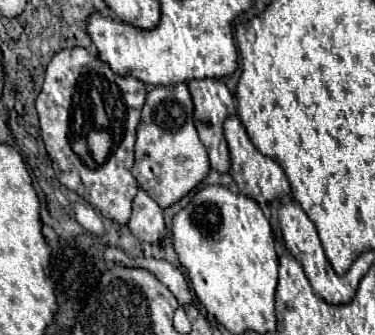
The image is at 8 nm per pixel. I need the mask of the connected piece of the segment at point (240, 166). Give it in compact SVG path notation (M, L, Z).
M229 117L225 121L225 137L227 137L227 143L229 143L229 153L231 153L231 177L235 179L239 191L243 195L247 195L249 199L255 199L257 203L269 203L281 195L289 195L291 193L291 187L289 187L289 181L283 173L283 169L269 157L261 155L255 145L251 143L251 139L247 137L247 131L245 127L241 125L241 121L235 117Z

